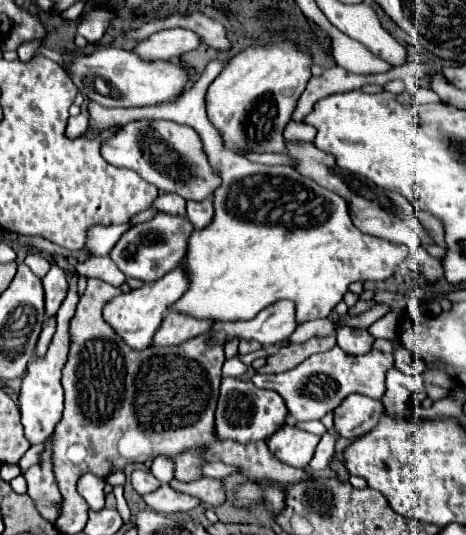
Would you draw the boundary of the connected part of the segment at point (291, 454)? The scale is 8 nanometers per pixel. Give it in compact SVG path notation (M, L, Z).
M283 426L271 438L267 438L267 448L281 462L289 466L305 468L313 458L319 438L321 436L309 434L295 426Z

